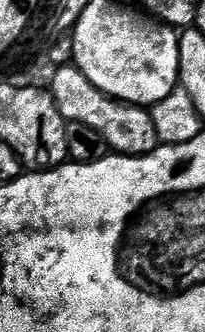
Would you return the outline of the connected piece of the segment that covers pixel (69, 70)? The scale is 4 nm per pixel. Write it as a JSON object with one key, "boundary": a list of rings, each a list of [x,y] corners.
{"boundary":[[[73,64],[57,67],[53,73],[54,79],[48,83],[48,89],[58,111],[67,122],[88,124],[88,128],[96,128],[96,132],[104,136],[111,151],[118,156],[141,156],[158,149],[160,143],[156,136],[156,124],[152,124],[149,109],[110,98],[100,92],[94,83],[88,80],[88,76],[84,76],[84,72],[80,72]]]}

